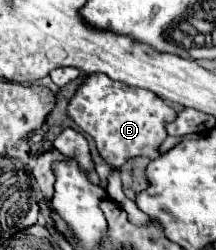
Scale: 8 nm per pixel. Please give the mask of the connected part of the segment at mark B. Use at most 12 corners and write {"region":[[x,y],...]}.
{"region":[[88,74],[68,102],[112,168],[158,158],[178,112]]}

